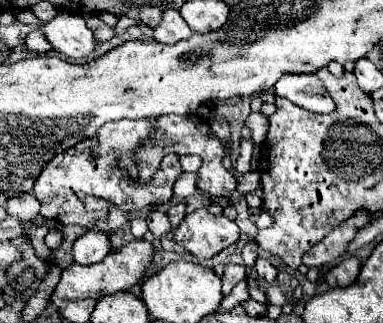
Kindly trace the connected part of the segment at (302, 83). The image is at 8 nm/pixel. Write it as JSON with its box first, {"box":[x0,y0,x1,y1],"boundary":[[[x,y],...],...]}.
{"box":[274,73,334,113],"boundary":[[[286,73],[274,85],[274,93],[278,97],[292,101],[294,105],[300,105],[300,107],[304,107],[308,111],[316,111],[316,113],[330,113],[334,107],[332,97],[320,85],[320,79],[316,75]]]}

